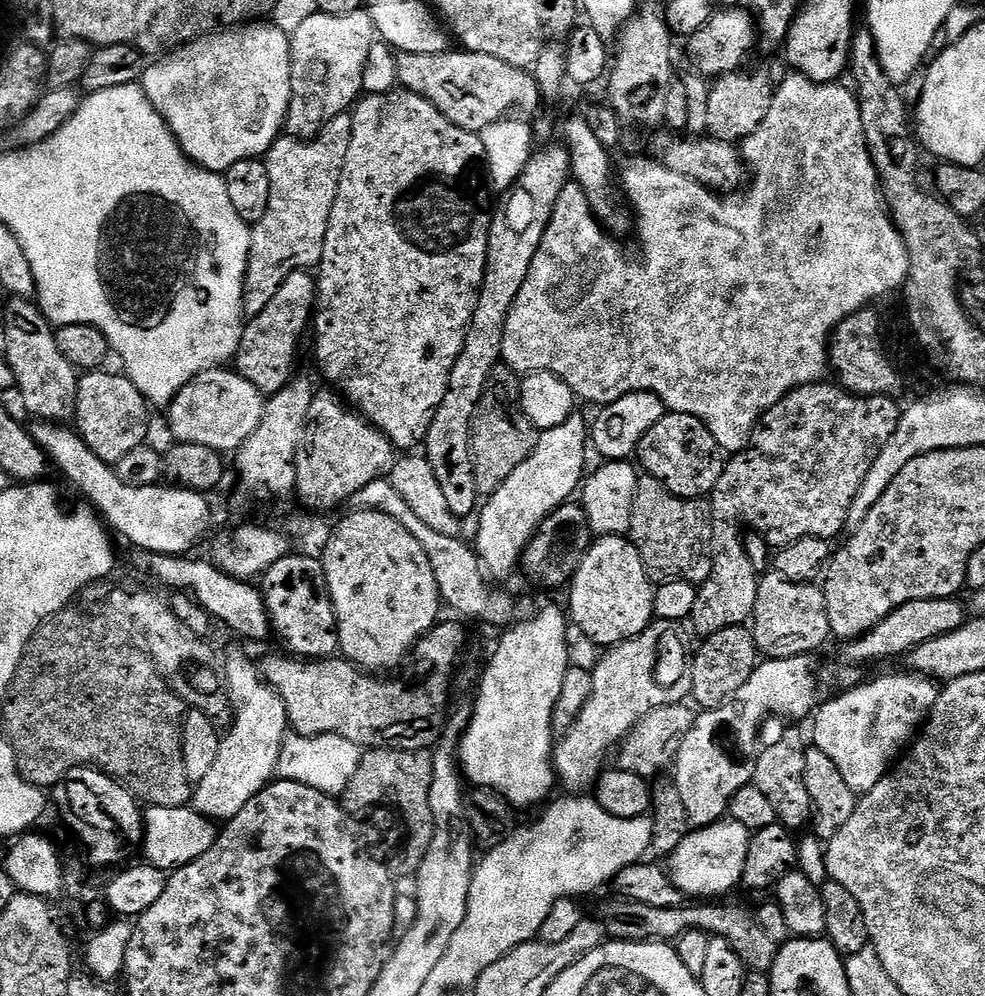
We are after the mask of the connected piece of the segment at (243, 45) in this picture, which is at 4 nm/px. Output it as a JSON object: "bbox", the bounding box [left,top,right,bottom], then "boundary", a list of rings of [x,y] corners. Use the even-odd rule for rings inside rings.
{"bbox":[142,22,292,174],"boundary":[[[272,22],[217,30],[149,63],[144,69],[142,87],[189,160],[208,172],[224,174],[238,162],[263,157],[281,135],[292,97],[292,41]]]}

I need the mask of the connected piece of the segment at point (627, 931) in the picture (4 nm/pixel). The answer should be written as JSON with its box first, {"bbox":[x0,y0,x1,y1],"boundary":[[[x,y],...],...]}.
{"bbox":[602,898,778,973],"boundary":[[[615,898],[604,908],[602,923],[604,931],[612,940],[655,940],[674,942],[683,932],[702,930],[707,936],[720,936],[742,958],[748,972],[771,973],[778,943],[766,934],[757,920],[757,913],[740,904],[718,904],[722,902],[692,902],[682,908],[648,906],[646,902]]]}

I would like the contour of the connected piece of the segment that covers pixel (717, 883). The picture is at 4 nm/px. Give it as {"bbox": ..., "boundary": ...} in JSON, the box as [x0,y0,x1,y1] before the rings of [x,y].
{"bbox":[666,818,749,898],"boundary":[[[721,818],[689,831],[688,836],[666,860],[666,871],[674,886],[682,890],[688,898],[718,898],[722,892],[737,887],[742,878],[742,866],[746,866],[746,850],[748,849],[749,832],[742,822],[734,822],[730,818]]]}

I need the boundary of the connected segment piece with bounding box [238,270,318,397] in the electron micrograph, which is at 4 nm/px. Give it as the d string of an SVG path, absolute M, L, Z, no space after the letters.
M311 271L291 272L286 282L274 289L267 306L245 323L240 334L238 371L265 397L282 390L293 379L292 363L296 360L296 347L299 346L304 331L307 328L309 331L317 295L316 280Z

